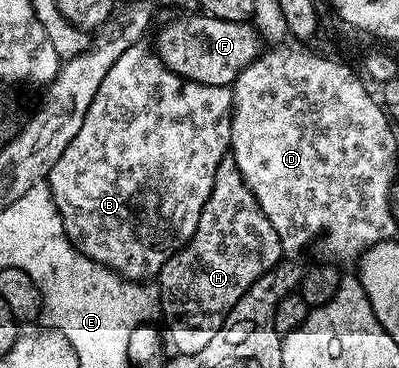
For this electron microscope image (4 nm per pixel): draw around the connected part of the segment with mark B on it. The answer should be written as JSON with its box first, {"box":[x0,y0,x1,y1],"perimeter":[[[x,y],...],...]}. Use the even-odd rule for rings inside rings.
{"box":[45,42,231,281],"perimeter":[[[140,42],[129,47],[125,54],[118,58],[110,67],[108,74],[101,81],[101,86],[93,95],[89,103],[84,122],[77,136],[69,142],[61,154],[61,158],[54,163],[51,172],[45,179],[53,202],[61,214],[61,222],[67,227],[67,237],[80,252],[93,258],[98,264],[111,268],[118,276],[126,280],[146,281],[146,276],[158,277],[160,270],[171,255],[179,251],[187,239],[195,233],[197,222],[201,218],[201,210],[213,190],[213,174],[217,174],[217,166],[228,155],[231,147],[231,89],[230,87],[201,85],[199,82],[189,81],[184,77],[167,69],[156,53],[146,43]]]}

